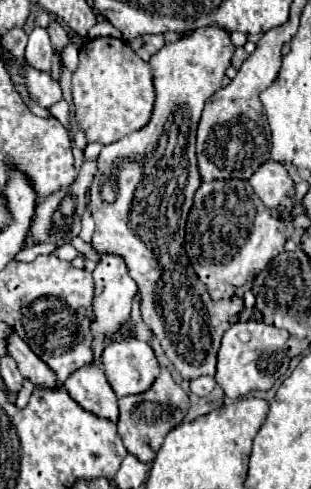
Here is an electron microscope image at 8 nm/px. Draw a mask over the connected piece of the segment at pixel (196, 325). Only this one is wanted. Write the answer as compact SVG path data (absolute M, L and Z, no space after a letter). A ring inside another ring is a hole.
M200 27L194 33L180 37L174 43L166 43L152 59L150 67L154 71L154 89L156 103L152 119L140 131L126 135L124 139L106 145L98 155L98 173L92 181L92 203L90 211L96 223L96 231L92 237L92 245L98 253L116 253L124 257L128 263L128 271L132 279L138 283L138 293L142 297L140 309L144 323L154 331L160 341L166 357L172 361L176 371L184 379L194 379L200 375L214 375L216 371L216 353L220 347L222 335L230 329L230 319L236 317L244 309L244 299L232 295L228 299L214 301L208 295L206 285L194 273L188 255L182 247L184 243L184 225L192 205L192 197L196 187L200 187L200 175L196 167L194 143L196 143L196 127L208 97L212 97L222 87L222 79L226 69L230 67L230 59L234 55L234 43L228 39L230 31L222 27ZM120 193L134 193L132 203L120 201Z

